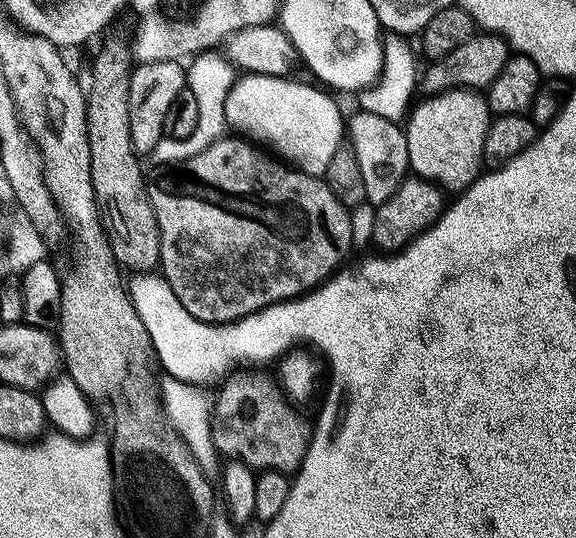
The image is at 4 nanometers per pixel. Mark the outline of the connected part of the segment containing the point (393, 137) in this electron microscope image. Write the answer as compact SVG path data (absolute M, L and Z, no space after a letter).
M358 110L357 115L348 116L347 143L355 153L355 161L359 161L359 173L363 175L363 189L366 200L376 205L387 201L395 189L410 174L409 158L407 157L407 137L398 124L375 113Z

